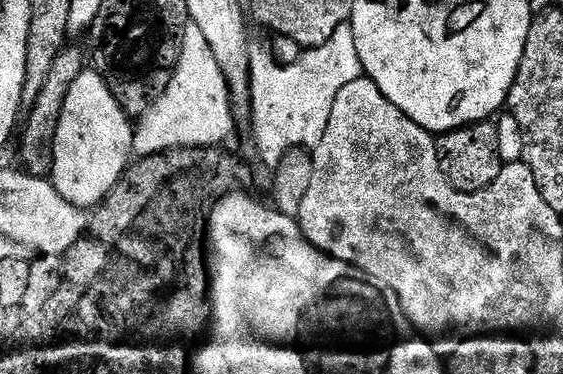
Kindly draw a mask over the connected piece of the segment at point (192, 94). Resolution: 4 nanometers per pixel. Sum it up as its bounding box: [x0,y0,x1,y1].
[132,23,236,157]

